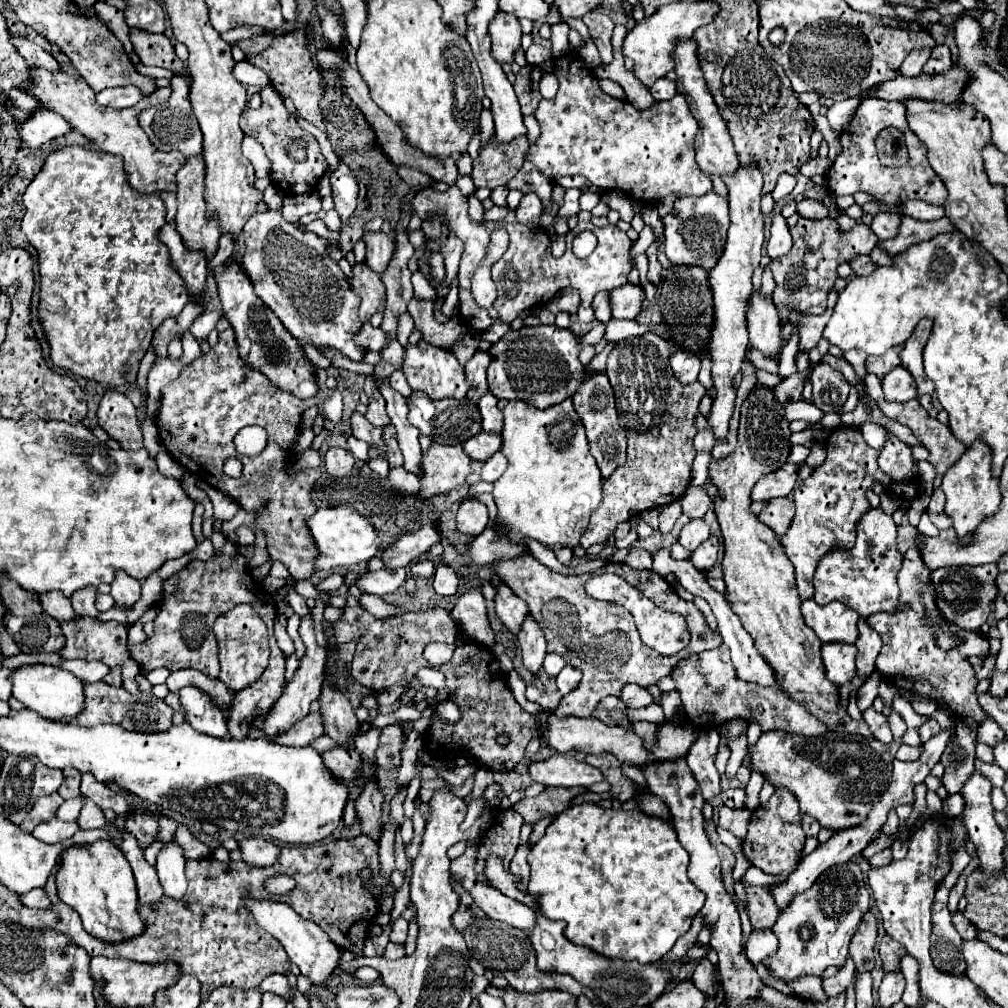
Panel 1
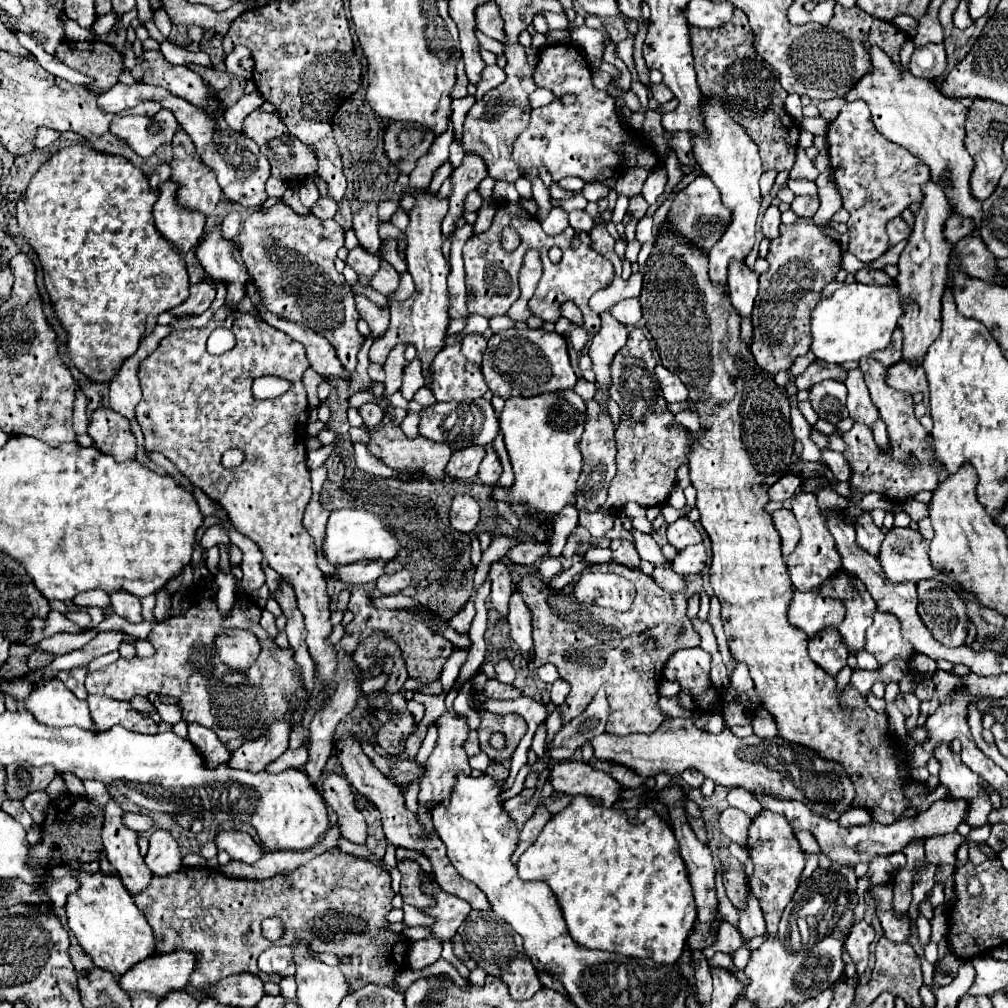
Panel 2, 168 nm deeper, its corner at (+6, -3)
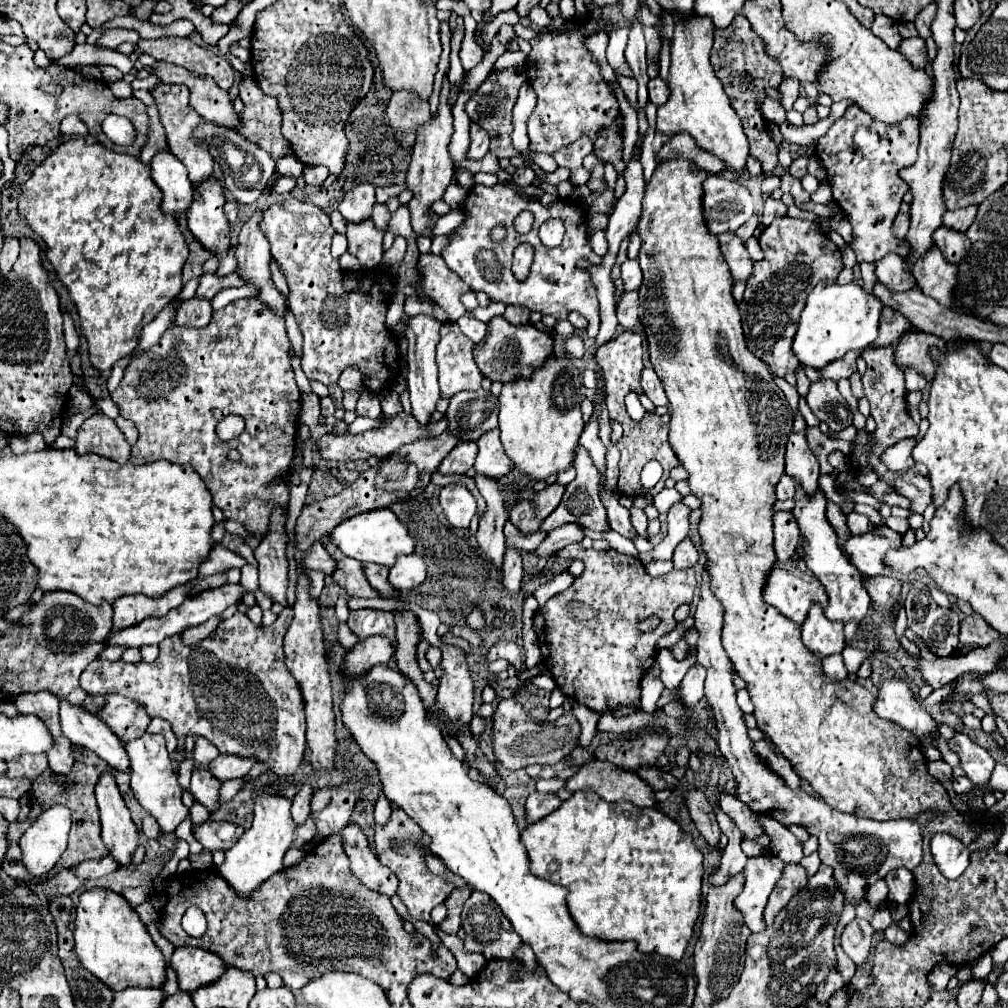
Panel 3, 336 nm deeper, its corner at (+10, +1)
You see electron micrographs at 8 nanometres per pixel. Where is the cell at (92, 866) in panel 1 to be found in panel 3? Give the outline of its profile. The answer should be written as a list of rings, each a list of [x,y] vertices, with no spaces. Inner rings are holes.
[[[110,890],[84,892],[80,896],[74,920],[76,952],[86,970],[102,980],[114,992],[128,986],[160,988],[166,982],[166,962],[146,926],[140,922],[132,906]]]

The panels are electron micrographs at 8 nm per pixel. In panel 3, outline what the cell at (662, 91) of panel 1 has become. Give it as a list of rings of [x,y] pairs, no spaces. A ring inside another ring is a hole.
[[[658,76],[658,78],[652,78],[650,84],[648,84],[648,92],[650,92],[650,102],[652,104],[658,104],[662,106],[668,96],[670,96],[670,90],[668,90],[668,84]]]

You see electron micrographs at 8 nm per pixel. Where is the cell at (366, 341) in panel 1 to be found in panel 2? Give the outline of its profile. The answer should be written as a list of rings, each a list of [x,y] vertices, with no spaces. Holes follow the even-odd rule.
[[[428,190],[412,192],[416,196],[416,206],[410,210],[410,224],[406,228],[408,248],[406,248],[406,264],[408,272],[414,278],[416,292],[406,302],[394,300],[393,294],[387,296],[390,304],[390,328],[378,340],[374,340],[370,348],[370,362],[384,364],[390,348],[400,342],[414,344],[418,350],[418,358],[422,360],[424,374],[428,372],[430,362],[434,360],[436,352],[442,350],[448,326],[448,292],[446,292],[446,278],[450,274],[450,264],[442,256],[442,232],[440,222],[446,216],[446,200],[436,200]]]

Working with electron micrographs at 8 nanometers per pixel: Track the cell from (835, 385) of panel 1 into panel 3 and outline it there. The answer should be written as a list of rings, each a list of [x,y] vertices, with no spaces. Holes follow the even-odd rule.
[[[818,380],[810,384],[810,392],[806,396],[806,402],[810,410],[828,424],[830,432],[840,432],[848,426],[852,426],[854,414],[848,406],[848,402],[842,398],[842,394],[836,388],[834,380]]]

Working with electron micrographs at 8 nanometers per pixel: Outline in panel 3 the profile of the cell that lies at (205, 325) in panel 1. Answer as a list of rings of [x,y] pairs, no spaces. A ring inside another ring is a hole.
[[[232,244],[230,252],[220,260],[220,266],[218,266],[218,274],[220,276],[226,276],[226,274],[234,272],[234,248],[236,248],[236,244]]]

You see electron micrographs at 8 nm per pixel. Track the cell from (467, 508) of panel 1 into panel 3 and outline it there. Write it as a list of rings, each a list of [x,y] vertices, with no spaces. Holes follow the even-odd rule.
[[[446,484],[440,490],[440,506],[444,508],[448,522],[456,528],[468,528],[476,514],[476,500],[462,484]]]

